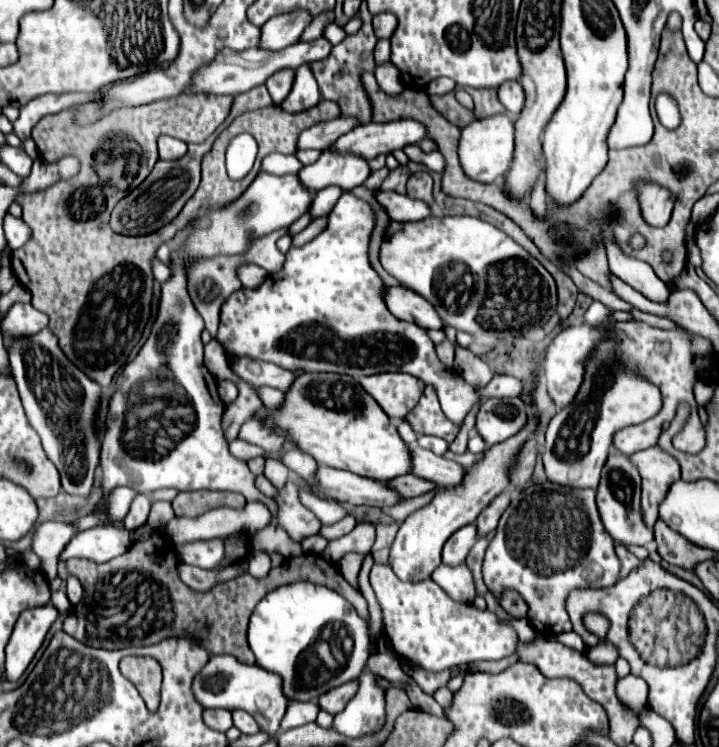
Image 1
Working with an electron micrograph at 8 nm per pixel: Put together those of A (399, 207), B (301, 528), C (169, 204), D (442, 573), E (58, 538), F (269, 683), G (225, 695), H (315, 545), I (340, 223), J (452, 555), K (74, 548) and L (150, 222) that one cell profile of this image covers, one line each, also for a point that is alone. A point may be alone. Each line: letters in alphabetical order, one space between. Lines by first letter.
A
B
C L
D
E
F G
H
I
J
K

